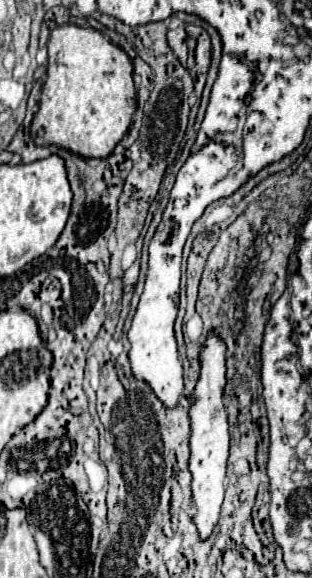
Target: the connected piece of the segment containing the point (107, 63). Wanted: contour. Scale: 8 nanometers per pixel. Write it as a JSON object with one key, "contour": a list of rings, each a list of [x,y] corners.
{"contour":[[[74,24],[54,28],[48,40],[48,78],[40,110],[30,124],[34,144],[56,144],[84,158],[106,158],[132,124],[136,110],[132,70],[128,54],[98,30]]]}

